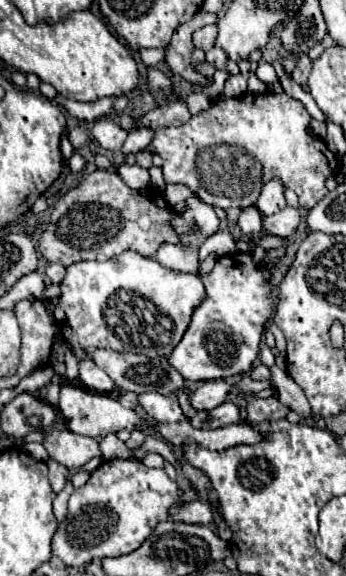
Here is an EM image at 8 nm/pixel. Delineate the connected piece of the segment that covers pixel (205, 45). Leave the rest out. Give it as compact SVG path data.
M211 24L211 26L203 26L199 28L195 34L193 34L193 48L197 50L211 50L213 44L215 44L215 38L217 38L217 26Z

